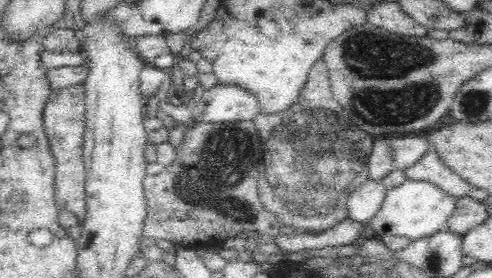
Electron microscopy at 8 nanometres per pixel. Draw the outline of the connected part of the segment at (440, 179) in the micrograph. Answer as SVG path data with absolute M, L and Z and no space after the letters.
M432 147L428 148L426 154L416 164L406 168L404 174L408 179L431 182L456 198L465 197L473 187L465 178L444 165L440 155L436 154Z

